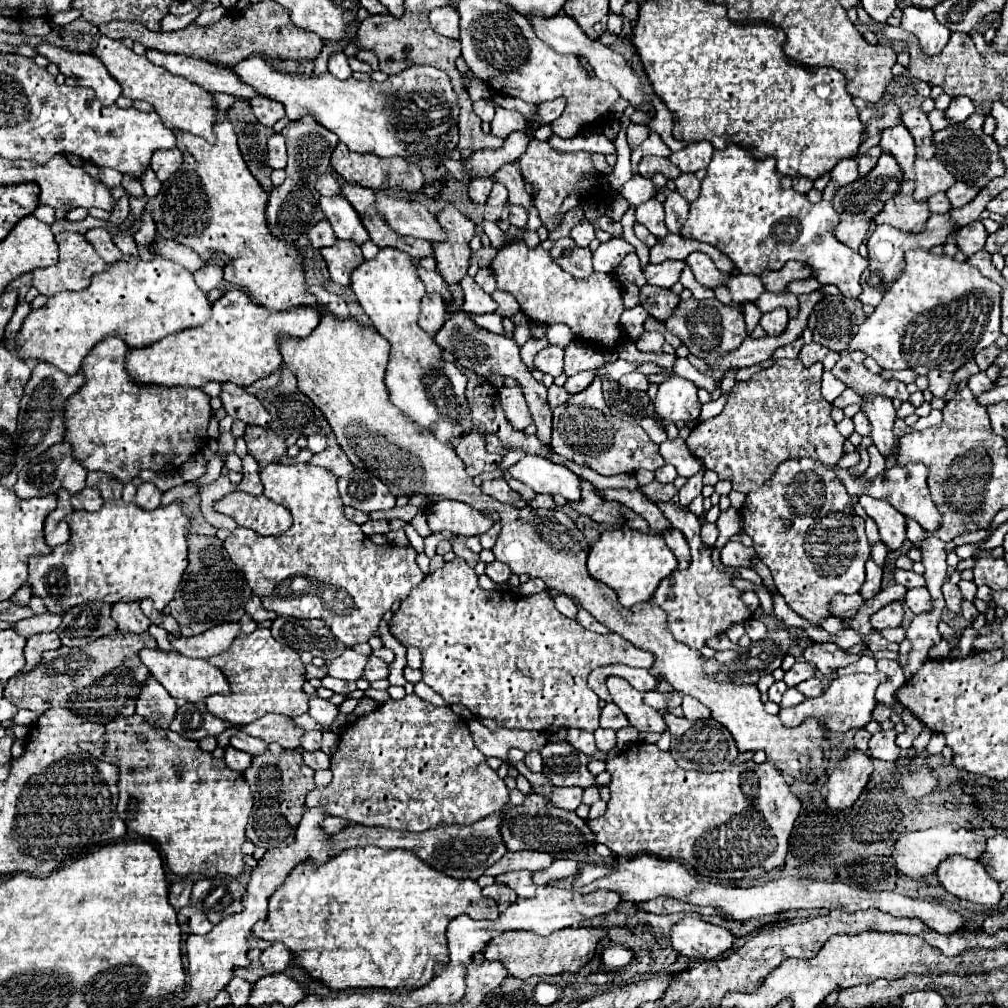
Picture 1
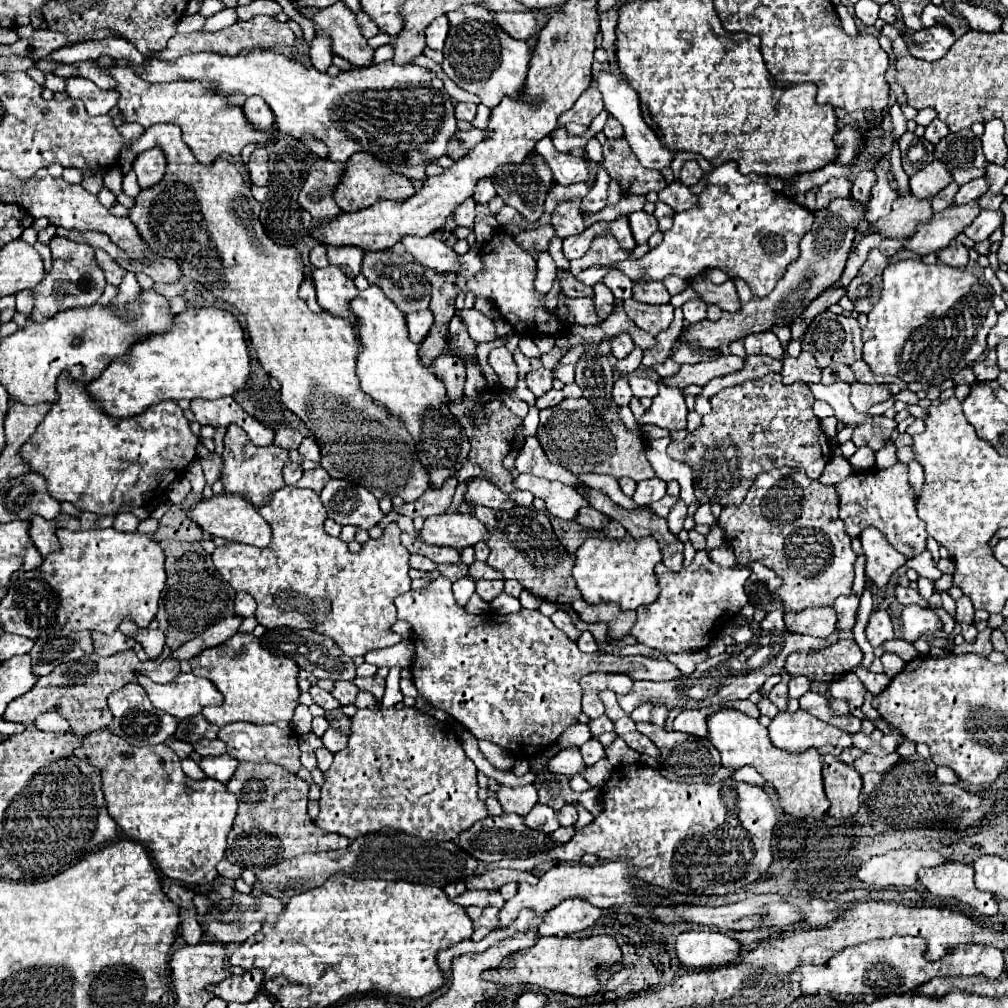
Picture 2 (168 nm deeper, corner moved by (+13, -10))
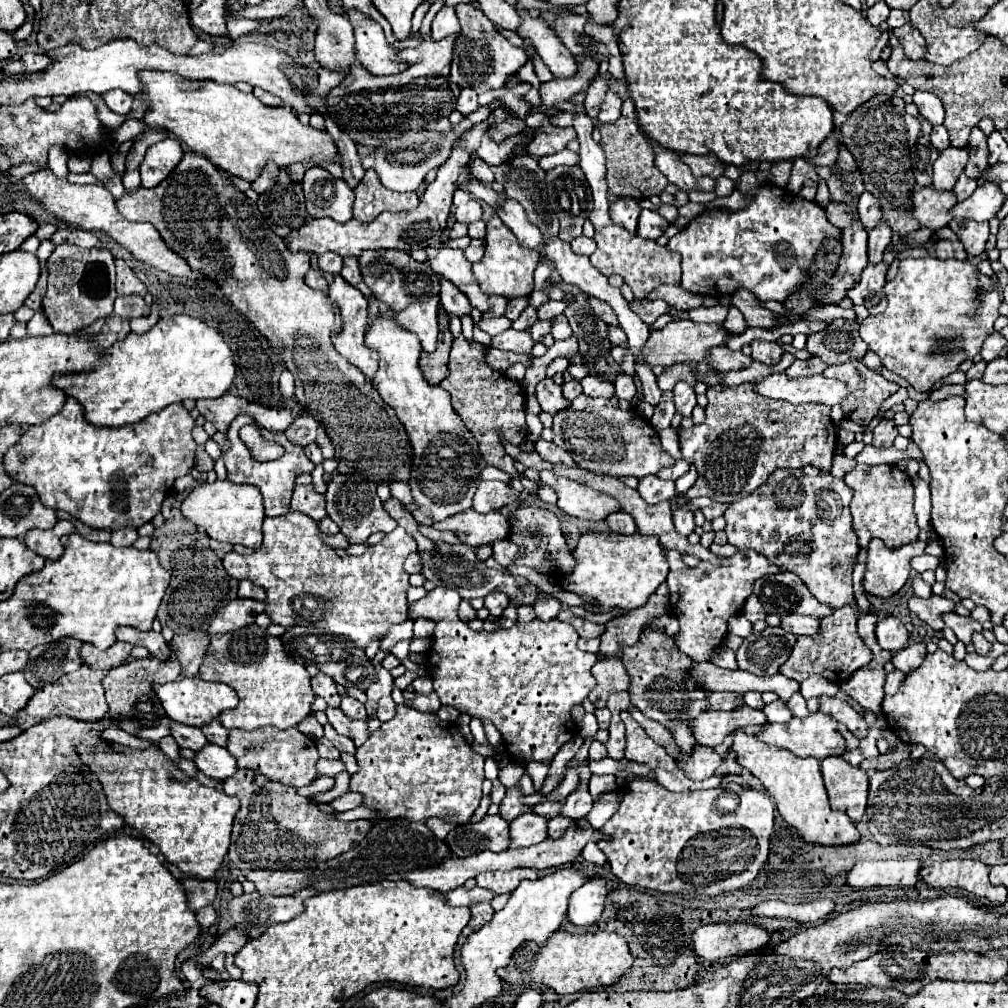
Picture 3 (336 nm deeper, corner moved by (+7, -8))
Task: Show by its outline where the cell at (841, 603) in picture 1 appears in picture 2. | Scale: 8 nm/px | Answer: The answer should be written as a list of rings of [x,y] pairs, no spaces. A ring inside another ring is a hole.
[[[814,607],[804,611],[786,611],[784,623],[790,633],[828,637],[836,629],[836,613],[832,607]]]

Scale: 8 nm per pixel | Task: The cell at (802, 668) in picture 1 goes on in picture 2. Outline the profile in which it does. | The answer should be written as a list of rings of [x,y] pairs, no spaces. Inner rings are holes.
[[[792,677],[792,679],[790,679],[790,683],[788,683],[790,697],[800,699],[804,693],[808,693],[808,691],[810,691],[810,683],[812,683],[812,679],[806,679],[806,677]]]

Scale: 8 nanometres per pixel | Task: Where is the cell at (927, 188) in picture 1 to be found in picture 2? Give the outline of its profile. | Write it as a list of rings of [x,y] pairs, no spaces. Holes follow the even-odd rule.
[[[932,161],[920,173],[910,177],[910,191],[918,199],[932,199],[938,191],[952,183],[952,175],[942,161]]]

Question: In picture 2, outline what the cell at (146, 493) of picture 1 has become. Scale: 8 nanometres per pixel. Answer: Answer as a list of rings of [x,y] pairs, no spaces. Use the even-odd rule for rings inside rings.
[[[120,513],[114,517],[114,529],[116,531],[122,531],[122,533],[134,533],[136,527],[138,527],[138,517],[132,515],[132,513]]]

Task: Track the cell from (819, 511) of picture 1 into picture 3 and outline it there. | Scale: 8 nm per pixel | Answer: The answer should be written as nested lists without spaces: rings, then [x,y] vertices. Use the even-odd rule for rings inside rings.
[[[808,465],[802,469],[776,469],[764,485],[760,485],[742,501],[732,503],[724,511],[724,531],[728,535],[728,543],[734,545],[738,551],[754,549],[762,553],[766,559],[774,561],[774,565],[778,565],[782,571],[796,573],[818,601],[830,605],[832,609],[838,609],[842,605],[854,603],[852,563],[858,555],[858,537],[854,537],[852,529],[850,501],[852,489],[842,479],[834,479],[828,471],[820,471]]]

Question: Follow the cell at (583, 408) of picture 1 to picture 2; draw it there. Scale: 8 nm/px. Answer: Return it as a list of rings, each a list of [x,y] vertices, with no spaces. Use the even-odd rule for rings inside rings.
[[[564,399],[556,407],[540,411],[540,427],[536,433],[544,453],[570,473],[606,473],[616,479],[630,477],[636,483],[652,479],[654,471],[646,459],[646,441],[636,431],[624,427],[620,419],[600,419],[588,399]]]

